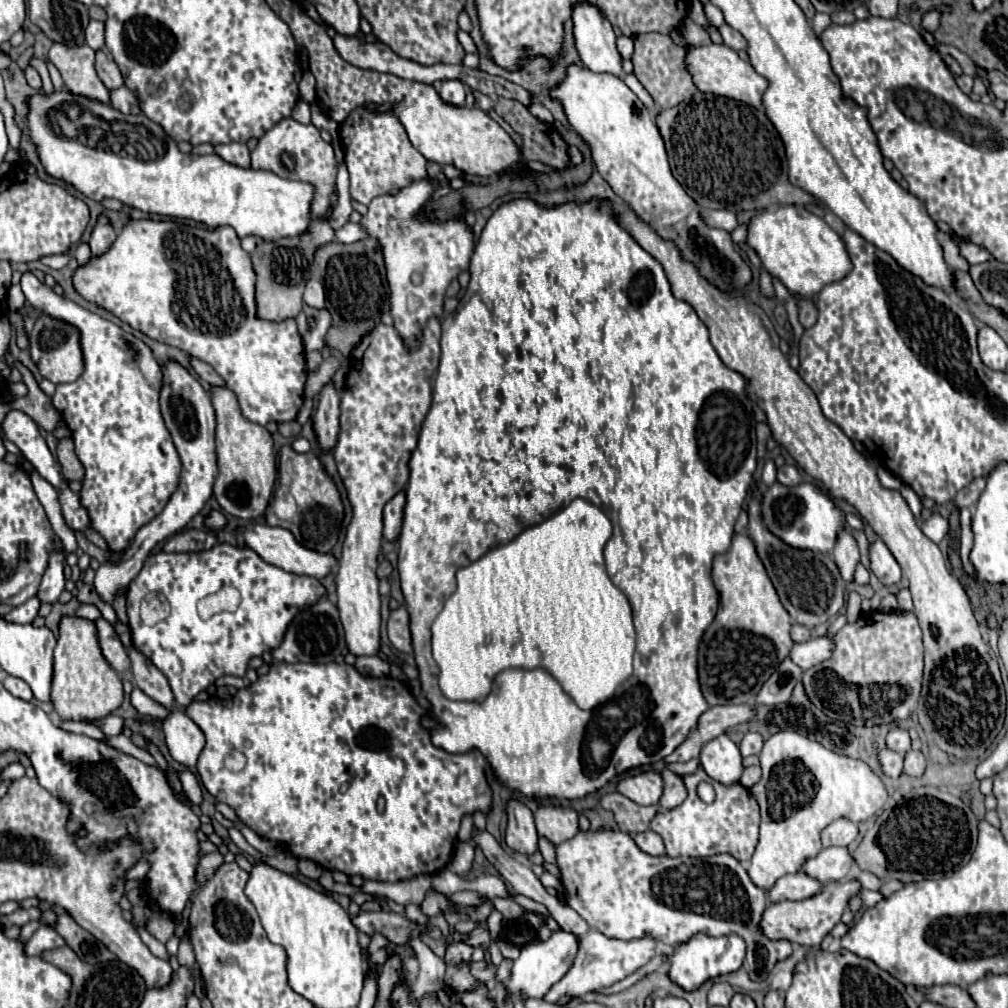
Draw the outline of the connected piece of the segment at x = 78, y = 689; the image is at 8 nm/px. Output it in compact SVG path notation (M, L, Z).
M62 617L58 645L54 649L54 681L52 681L52 703L54 711L62 719L96 719L110 715L120 707L124 697L122 681L110 663L102 657L98 645L96 623L82 617Z

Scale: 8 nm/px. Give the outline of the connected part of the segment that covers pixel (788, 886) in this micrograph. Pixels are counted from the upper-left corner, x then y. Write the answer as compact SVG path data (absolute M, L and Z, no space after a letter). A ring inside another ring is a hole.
M794 873L794 875L780 877L774 883L774 889L768 891L768 899L770 899L770 903L778 903L784 899L802 901L802 899L816 895L820 889L822 889L820 881L808 877L806 873Z

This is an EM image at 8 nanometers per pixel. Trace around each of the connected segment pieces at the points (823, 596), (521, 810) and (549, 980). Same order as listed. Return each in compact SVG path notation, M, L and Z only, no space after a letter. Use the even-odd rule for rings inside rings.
M758 493L752 495L752 501L748 505L748 515L750 515L750 525L748 525L748 535L756 543L758 555L778 591L778 597L786 611L790 613L794 623L806 625L806 627L818 627L826 623L832 615L840 613L844 607L844 593L846 593L846 583L840 577L840 571L834 563L834 559L826 553L814 553L814 551L800 551L792 549L780 539L774 539L774 535L764 527L762 517L760 517L760 497Z
M518 799L508 801L508 831L506 843L524 855L538 851L538 833L534 827L534 815L526 803Z
M564 929L552 931L552 935L546 941L532 941L530 945L524 945L520 951L520 957L514 961L510 979L506 983L510 995L520 995L520 999L542 999L548 989L562 979L562 975L570 969L574 957L578 953L578 937L574 933L568 933Z

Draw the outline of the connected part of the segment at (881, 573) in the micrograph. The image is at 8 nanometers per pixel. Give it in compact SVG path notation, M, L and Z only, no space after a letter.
M876 539L874 543L870 543L868 553L870 553L870 571L880 579L880 583L898 585L902 571L898 561L886 547L886 543L882 539Z

